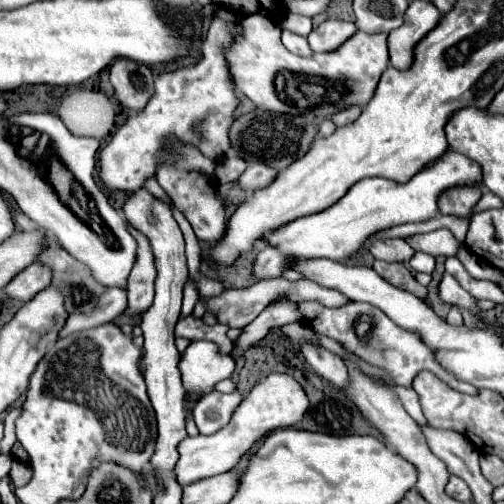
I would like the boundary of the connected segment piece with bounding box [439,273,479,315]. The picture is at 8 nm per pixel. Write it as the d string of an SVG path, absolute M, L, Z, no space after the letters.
M443 273L441 283L439 283L439 297L445 303L453 303L453 305L461 305L465 309L469 309L471 313L479 313L479 309L475 307L475 299L457 283L455 277L451 277L449 273Z

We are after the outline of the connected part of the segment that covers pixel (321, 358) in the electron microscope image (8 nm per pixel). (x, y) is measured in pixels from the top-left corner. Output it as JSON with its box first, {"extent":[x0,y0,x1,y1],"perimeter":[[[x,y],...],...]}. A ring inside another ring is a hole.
{"extent":[301,343,349,389],"perimeter":[[[303,343],[301,353],[303,353],[305,361],[317,371],[317,375],[327,379],[335,387],[341,389],[341,387],[345,387],[349,383],[347,367],[345,367],[345,363],[343,363],[343,359],[339,355],[327,351],[321,345],[311,345],[311,343]]]}

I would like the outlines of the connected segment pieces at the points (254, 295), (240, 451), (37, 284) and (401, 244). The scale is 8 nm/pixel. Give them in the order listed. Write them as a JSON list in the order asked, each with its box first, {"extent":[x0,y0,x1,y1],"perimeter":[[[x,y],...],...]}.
[{"extent":[207,277,349,329],"perimeter":[[[279,277],[279,279],[263,279],[263,281],[259,281],[259,283],[255,283],[255,285],[247,287],[247,289],[229,289],[229,291],[225,291],[225,293],[219,295],[219,297],[211,297],[211,299],[207,301],[207,309],[217,315],[219,323],[227,323],[229,327],[239,327],[239,329],[243,329],[243,327],[245,327],[247,323],[251,323],[269,303],[273,303],[273,301],[279,299],[279,297],[289,297],[289,299],[295,299],[297,303],[315,299],[315,301],[323,303],[325,307],[339,307],[339,305],[345,305],[345,303],[349,301],[349,299],[347,299],[345,295],[341,295],[339,291],[335,291],[335,289],[325,289],[325,287],[321,287],[321,285],[313,283],[313,281],[301,279],[301,281],[291,283],[291,281]]]},{"extent":[175,373,309,485],"perimeter":[[[287,373],[267,375],[239,403],[231,421],[223,429],[219,429],[217,433],[213,433],[209,437],[197,435],[197,437],[187,437],[185,441],[181,441],[181,445],[179,445],[181,457],[179,457],[179,463],[175,469],[177,481],[181,485],[189,485],[193,481],[231,471],[233,467],[237,467],[241,457],[257,441],[267,437],[271,431],[293,427],[295,423],[299,423],[299,419],[303,419],[303,415],[307,413],[307,407],[309,407],[309,399],[307,399],[303,387],[291,375],[287,375]]]},{"extent":[3,263,51,301],"perimeter":[[[33,263],[25,267],[3,291],[19,301],[29,301],[35,293],[43,291],[51,283],[51,269],[43,263]]]},{"extent":[369,239,413,261],"perimeter":[[[375,239],[369,245],[369,251],[375,259],[381,261],[409,261],[413,257],[413,249],[407,245],[405,239]]]}]

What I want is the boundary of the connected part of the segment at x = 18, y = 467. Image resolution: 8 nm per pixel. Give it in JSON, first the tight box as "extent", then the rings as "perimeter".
{"extent":[9,459,33,487],"perimeter":[[[13,459],[13,467],[11,467],[9,477],[11,477],[11,481],[13,481],[13,485],[15,485],[15,487],[25,485],[25,483],[31,479],[31,475],[33,475],[31,467],[27,467],[25,463],[19,463],[17,459]]]}

